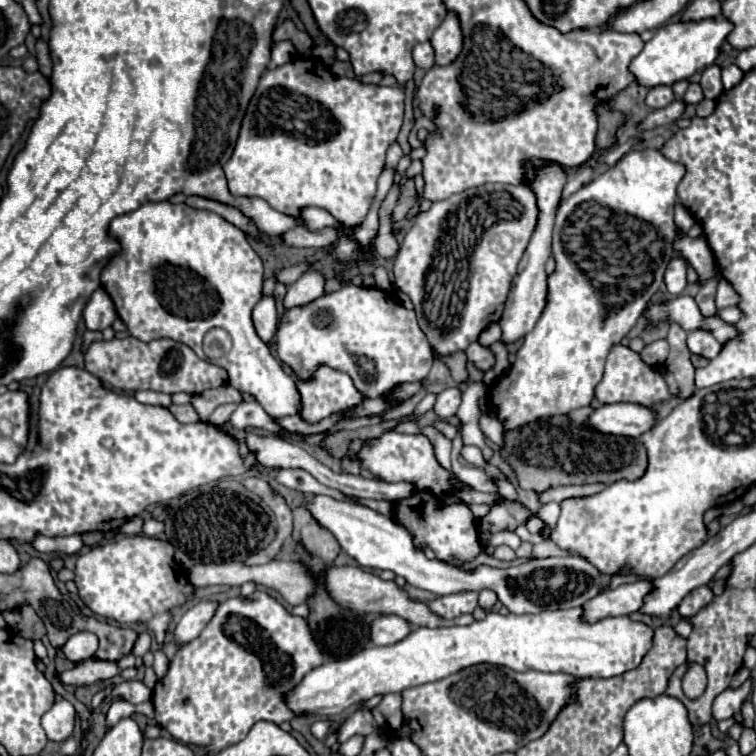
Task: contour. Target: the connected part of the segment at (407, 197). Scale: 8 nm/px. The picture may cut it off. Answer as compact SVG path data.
M408 180L408 182L404 182L400 200L398 200L398 204L396 204L394 212L392 212L392 224L396 224L398 220L402 220L406 216L406 212L412 208L414 202L416 202L416 198L414 198L414 182Z

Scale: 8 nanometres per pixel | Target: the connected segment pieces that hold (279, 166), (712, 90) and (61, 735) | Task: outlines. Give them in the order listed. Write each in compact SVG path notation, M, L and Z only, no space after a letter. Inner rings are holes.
M308 58L308 60L294 60L294 62L288 62L280 68L274 68L274 70L266 70L260 78L260 84L246 108L246 114L244 114L244 120L242 120L242 126L240 126L240 134L238 134L238 142L234 146L234 152L232 152L232 158L224 164L224 174L226 174L226 180L228 180L228 190L232 196L246 196L246 198L262 198L266 200L274 210L282 212L282 214L288 214L292 218L296 218L296 226L286 230L280 238L286 246L294 246L294 248L328 248L332 246L342 234L344 230L342 228L348 228L348 230L354 230L356 226L360 226L372 206L372 200L376 196L376 182L378 182L378 176L384 168L384 162L386 162L386 150L388 146L396 140L398 132L403 124L404 117L404 99L405 94L402 88L398 86L364 86L360 84L358 80L350 80L350 78L338 78L338 76L332 76L330 70L326 70L326 66L316 60L316 58ZM308 206L318 206L318 208L324 208L326 212L330 212L338 226L328 226L328 228L322 228L322 230L316 230L312 232L302 220L300 220L300 214L304 208Z
M713 64L707 67L701 76L700 85L703 89L704 97L707 99L718 99L724 90L721 79L721 68Z
M68 700L54 702L54 706L42 716L42 728L48 740L54 742L66 740L74 730L74 718L76 718L74 706Z

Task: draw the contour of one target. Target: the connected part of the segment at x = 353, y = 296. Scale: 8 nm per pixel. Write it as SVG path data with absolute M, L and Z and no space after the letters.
M354 284L324 294L306 306L284 310L276 346L280 360L292 366L296 376L308 378L316 366L328 364L350 374L356 388L370 398L390 392L396 384L424 380L434 362L430 342L418 326L414 310L406 310L380 288Z

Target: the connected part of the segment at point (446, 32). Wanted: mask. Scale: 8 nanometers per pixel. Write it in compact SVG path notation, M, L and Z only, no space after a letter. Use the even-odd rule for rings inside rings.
M448 12L444 22L434 30L430 44L436 50L438 64L448 64L450 60L454 60L454 56L458 56L458 52L462 50L462 32L454 12Z

